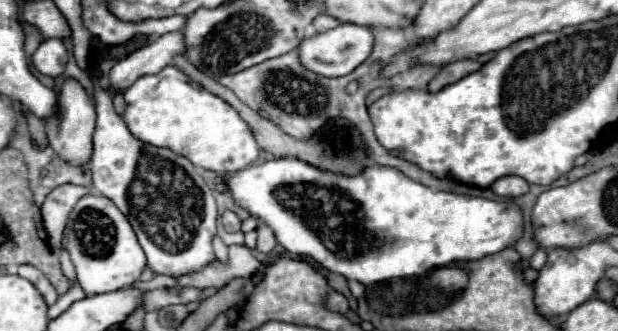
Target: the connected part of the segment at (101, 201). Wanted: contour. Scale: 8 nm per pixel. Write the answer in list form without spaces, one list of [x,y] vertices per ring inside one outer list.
[[[85,195],[73,207],[67,223],[67,251],[75,265],[77,281],[87,295],[129,287],[147,267],[145,253],[129,219],[103,195]]]

